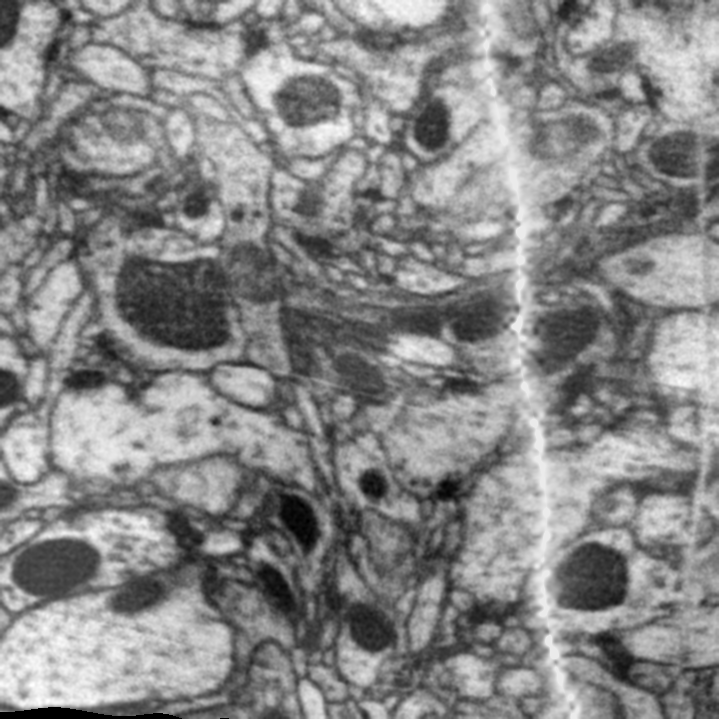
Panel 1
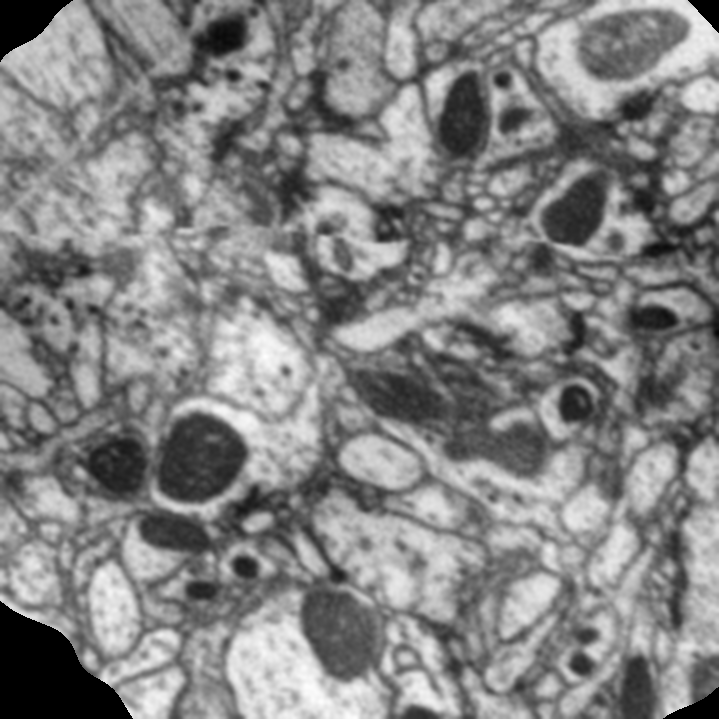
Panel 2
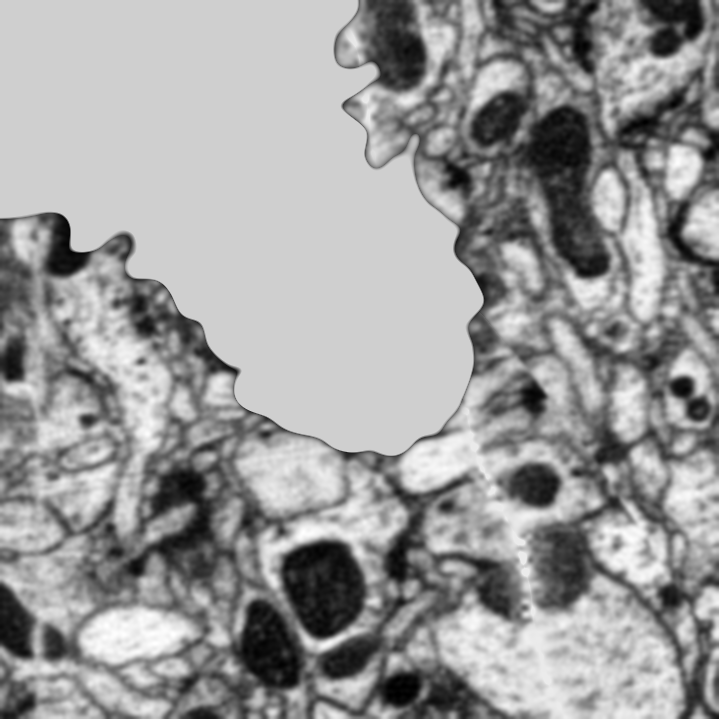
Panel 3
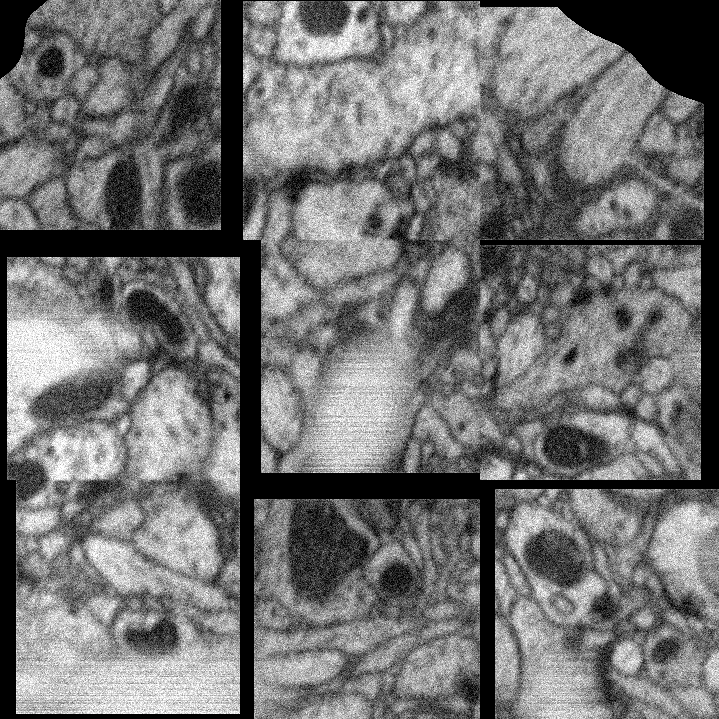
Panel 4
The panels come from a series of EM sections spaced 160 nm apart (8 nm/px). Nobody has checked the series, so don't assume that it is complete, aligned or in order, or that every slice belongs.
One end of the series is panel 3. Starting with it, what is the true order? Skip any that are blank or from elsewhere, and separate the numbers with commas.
3, 2, 4, 1

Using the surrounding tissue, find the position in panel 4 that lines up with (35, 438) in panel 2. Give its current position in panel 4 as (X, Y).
(191, 16)

